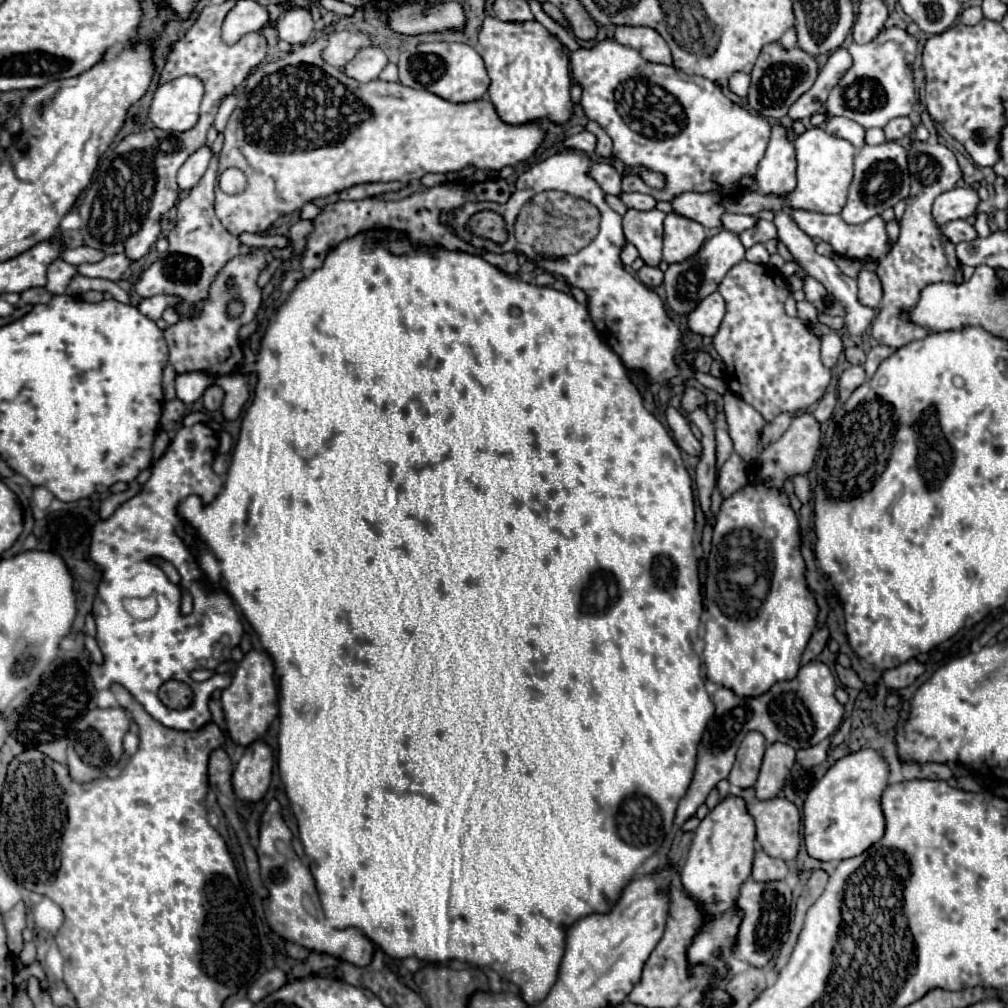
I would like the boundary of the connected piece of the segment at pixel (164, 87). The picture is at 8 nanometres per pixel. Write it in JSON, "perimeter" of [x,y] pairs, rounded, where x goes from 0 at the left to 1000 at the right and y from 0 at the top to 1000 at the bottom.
{"perimeter":[[[179,75],[163,81],[153,91],[149,119],[159,129],[183,131],[188,129],[198,115],[202,83],[196,75]]]}

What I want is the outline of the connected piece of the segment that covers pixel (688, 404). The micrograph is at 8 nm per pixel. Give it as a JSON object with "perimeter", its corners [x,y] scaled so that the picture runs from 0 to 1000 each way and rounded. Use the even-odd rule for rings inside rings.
{"perimeter":[[[681,385],[679,393],[677,393],[677,405],[681,409],[687,409],[687,407],[690,407],[694,403],[700,403],[700,401],[702,401],[702,397],[700,397],[698,389],[694,389],[690,385]]]}

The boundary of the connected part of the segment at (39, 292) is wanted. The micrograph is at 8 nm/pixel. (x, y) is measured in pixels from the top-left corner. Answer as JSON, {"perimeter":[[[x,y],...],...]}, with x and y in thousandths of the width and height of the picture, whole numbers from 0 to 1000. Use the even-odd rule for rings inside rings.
{"perimeter":[[[30,286],[30,288],[24,288],[20,292],[20,296],[26,300],[26,302],[46,302],[50,300],[52,292],[46,288],[46,286]]]}

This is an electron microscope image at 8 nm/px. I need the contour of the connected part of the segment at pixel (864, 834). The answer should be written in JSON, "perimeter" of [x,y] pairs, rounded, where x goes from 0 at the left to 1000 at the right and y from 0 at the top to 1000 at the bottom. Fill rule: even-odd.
{"perimeter":[[[853,744],[831,754],[798,794],[798,837],[804,851],[833,855],[853,849],[877,829],[873,802],[875,784],[881,778],[881,758],[867,744]]]}

